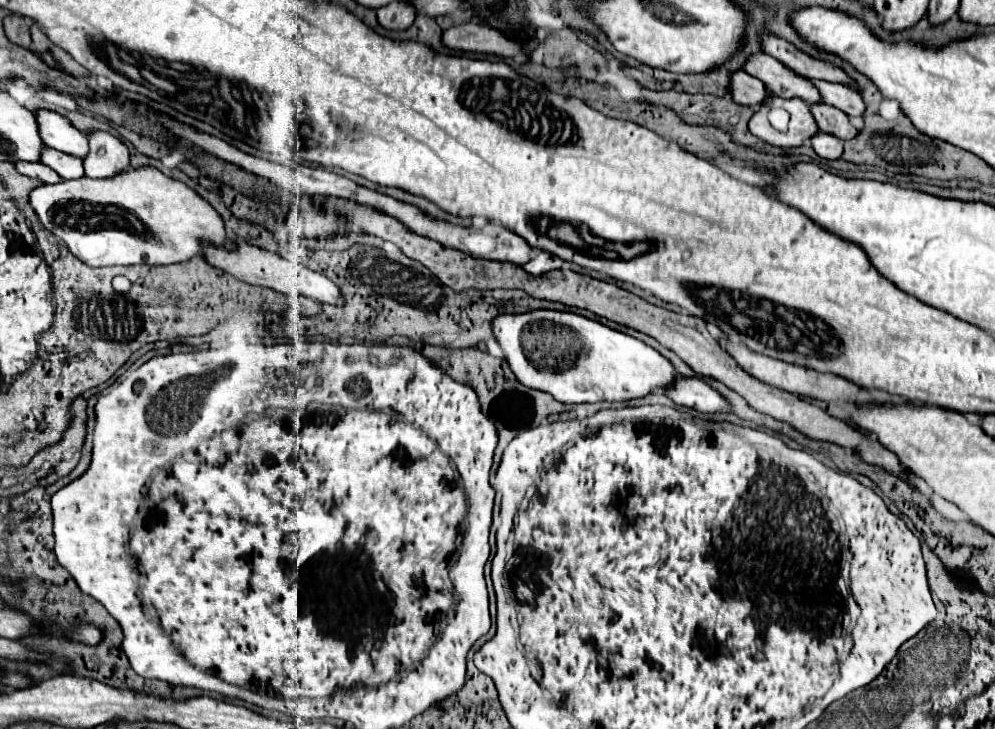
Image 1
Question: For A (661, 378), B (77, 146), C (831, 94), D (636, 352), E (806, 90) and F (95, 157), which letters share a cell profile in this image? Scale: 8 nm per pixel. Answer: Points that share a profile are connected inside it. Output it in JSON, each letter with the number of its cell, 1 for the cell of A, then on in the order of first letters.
{"A":1,"B":2,"C":3,"D":1,"E":4,"F":5}

